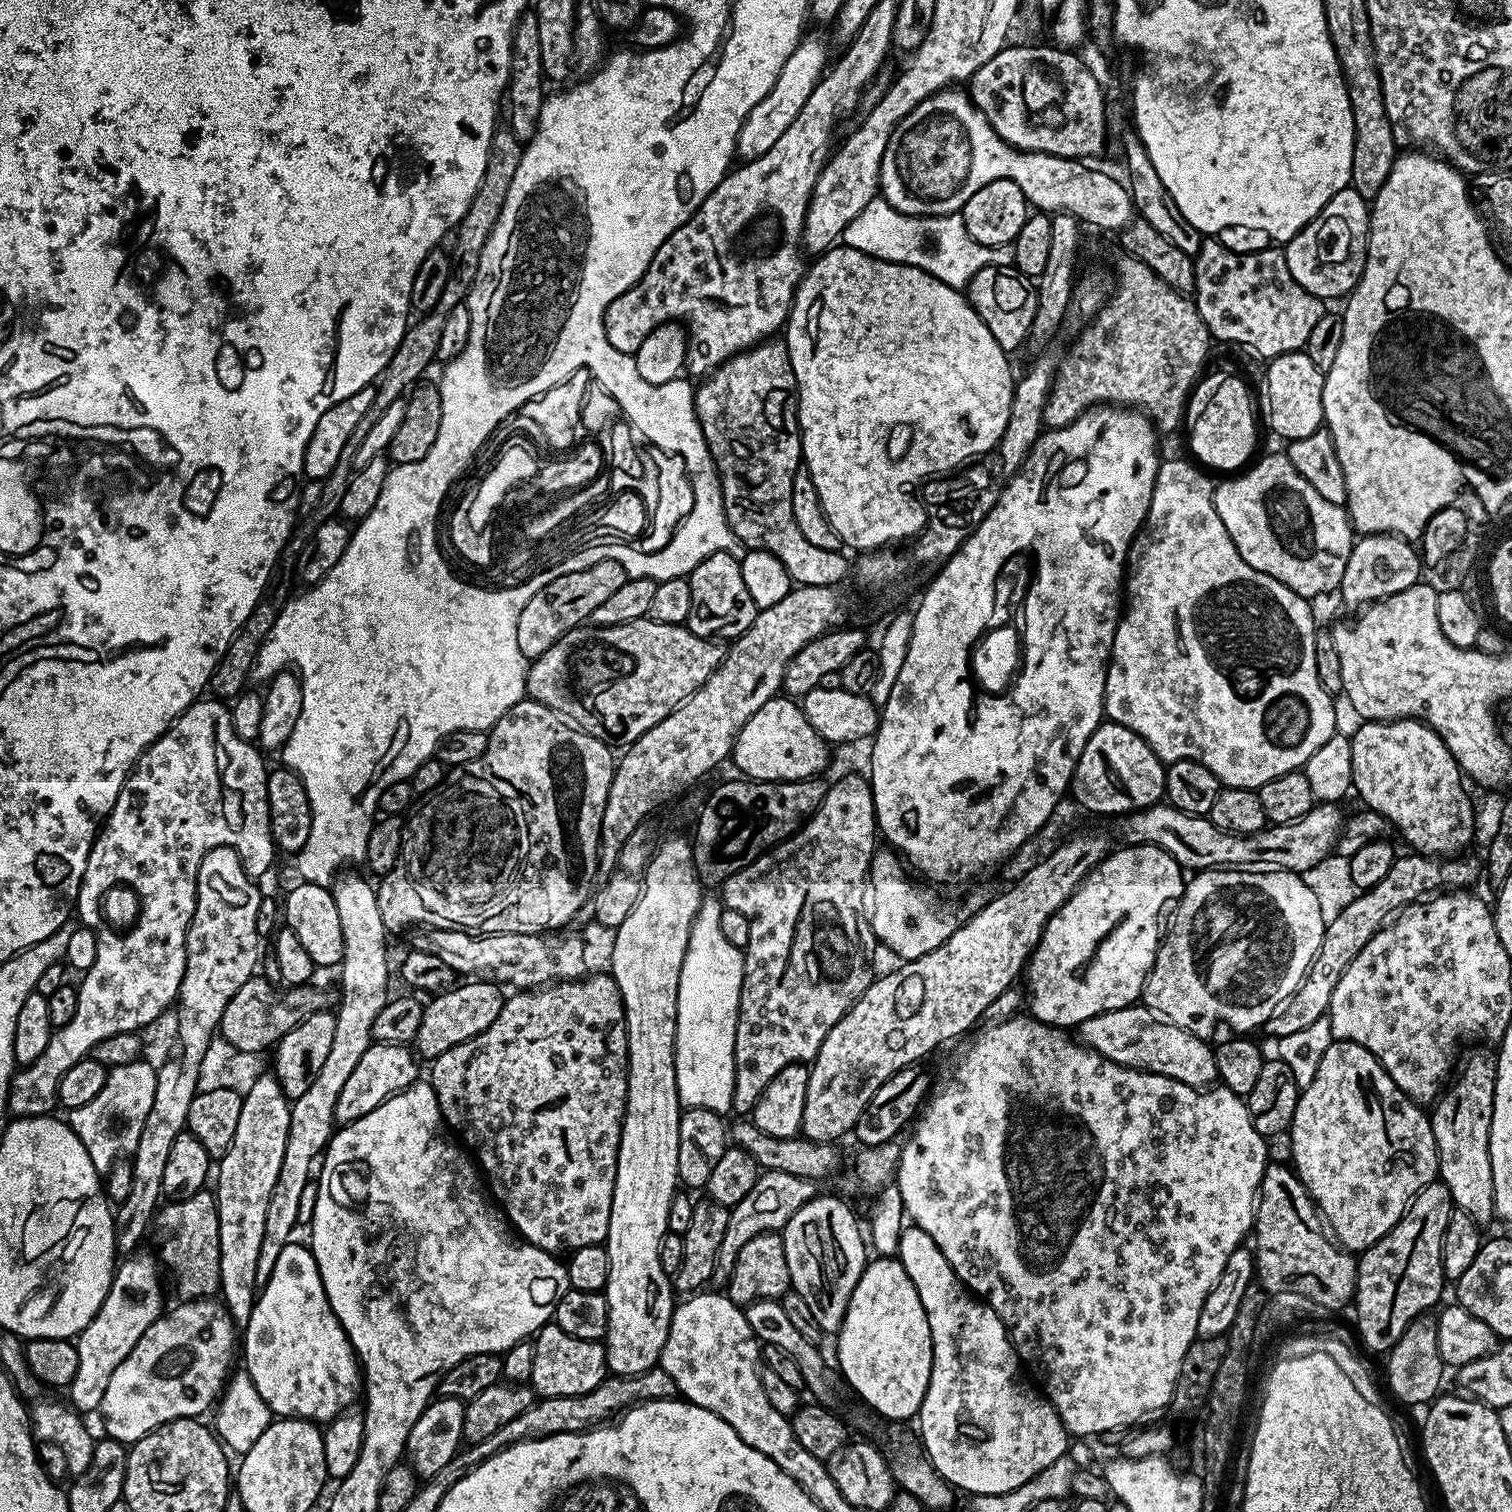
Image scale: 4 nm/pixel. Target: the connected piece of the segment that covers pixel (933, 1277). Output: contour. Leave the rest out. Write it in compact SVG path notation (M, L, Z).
M915 1226L905 1227L900 1234L898 1258L902 1266L906 1266L906 1274L910 1274L910 1282L914 1282L914 1290L918 1290L918 1298L922 1298L922 1306L930 1322L932 1369L918 1421L919 1443L936 1468L936 1473L961 1493L997 1496L1014 1491L1022 1486L1022 1482L1030 1482L1034 1474L1046 1470L1046 1466L1065 1459L1067 1452L1064 1451L1068 1448L1070 1434L1060 1421L1052 1401L1037 1391L1031 1379L1020 1381L1022 1361L1002 1318L998 1318L992 1307L979 1296L965 1288L926 1230Z

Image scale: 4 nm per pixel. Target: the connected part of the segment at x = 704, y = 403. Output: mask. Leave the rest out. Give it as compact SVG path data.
M769 338L744 352L737 352L703 377L695 394L696 417L702 426L712 461L720 473L724 513L732 533L749 549L763 550L777 556L782 566L786 566L793 585L843 585L844 575L850 572L850 560L848 564L843 551L827 552L818 550L818 546L810 546L810 542L802 538L798 522L794 522L794 510L790 510L790 486L794 482L794 474L802 467L802 453L796 375L790 362L787 343L780 338Z

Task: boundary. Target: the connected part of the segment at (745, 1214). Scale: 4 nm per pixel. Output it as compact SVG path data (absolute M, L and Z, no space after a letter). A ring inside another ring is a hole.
M761 1171L760 1177L754 1182L750 1194L742 1198L732 1207L728 1213L728 1225L726 1226L726 1238L722 1238L722 1246L716 1255L716 1269L712 1272L711 1283L716 1286L727 1285L728 1275L732 1272L734 1262L738 1258L738 1250L750 1242L750 1238L756 1238L763 1232L780 1232L798 1214L806 1202L810 1202L818 1195L817 1181L808 1180L805 1176L795 1176L785 1172Z

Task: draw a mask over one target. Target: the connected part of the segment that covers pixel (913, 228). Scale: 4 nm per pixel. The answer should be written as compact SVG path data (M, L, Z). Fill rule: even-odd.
M882 198L872 200L870 206L866 206L866 210L862 210L862 214L858 214L858 218L854 218L850 226L846 226L842 240L847 247L862 250L862 254L870 254L874 258L882 258L895 264L909 264L915 268L921 268L926 270L926 274L946 282L946 286L961 290L967 289L974 274L978 274L978 270L986 266L1009 266L1014 261L1012 244L999 244L993 248L979 244L966 230L963 215L911 216L894 210L894 206L890 206L890 202Z

